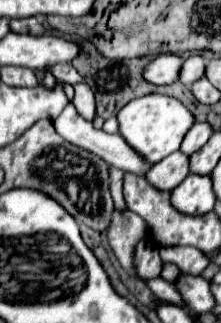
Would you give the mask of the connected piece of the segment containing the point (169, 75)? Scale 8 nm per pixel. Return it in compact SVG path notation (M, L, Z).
M158 55L154 61L150 61L144 67L142 77L154 85L170 85L170 83L178 81L180 61L182 61L182 57L178 57L178 55Z

